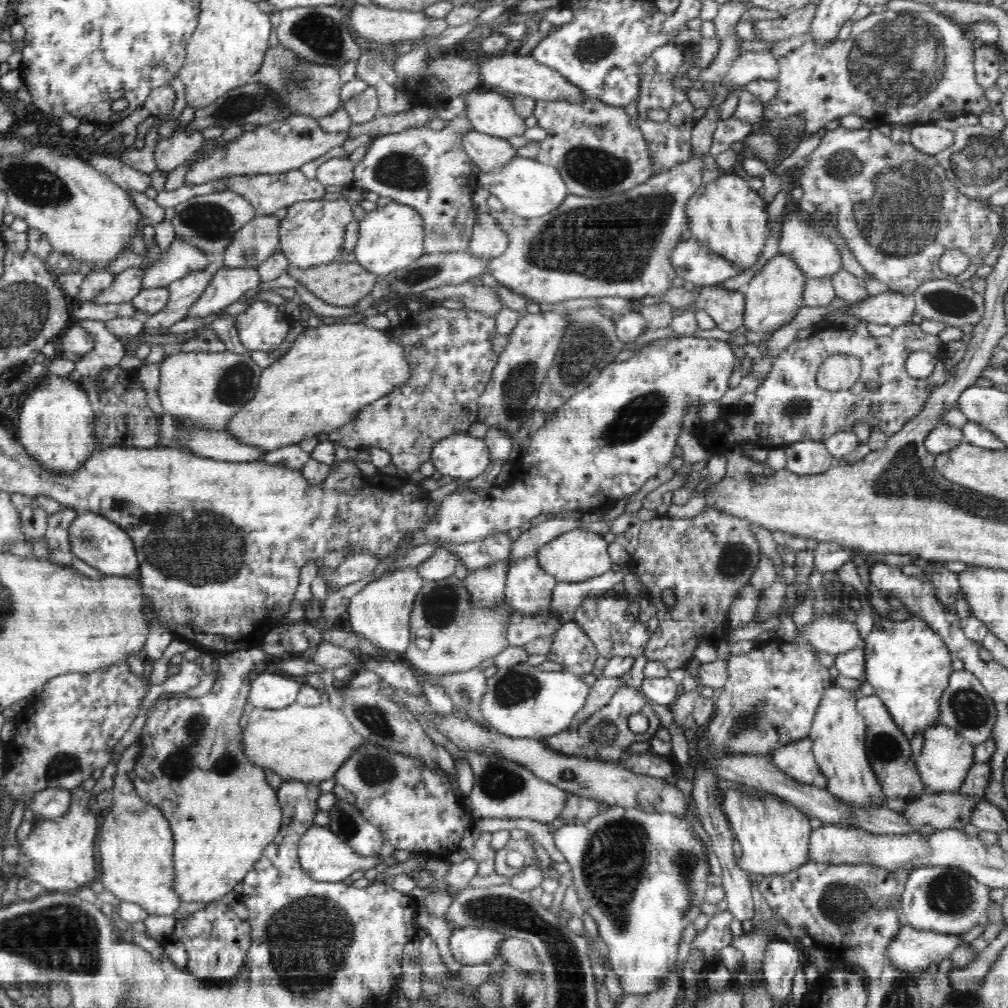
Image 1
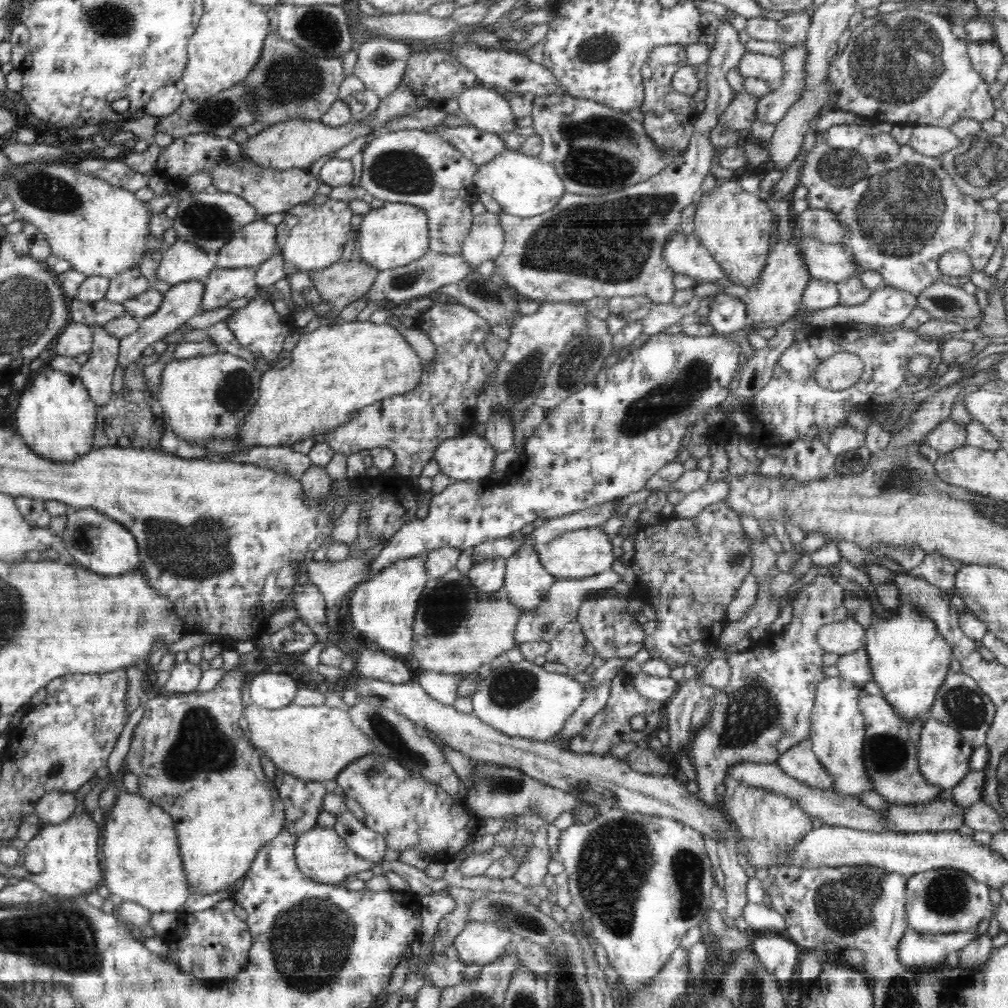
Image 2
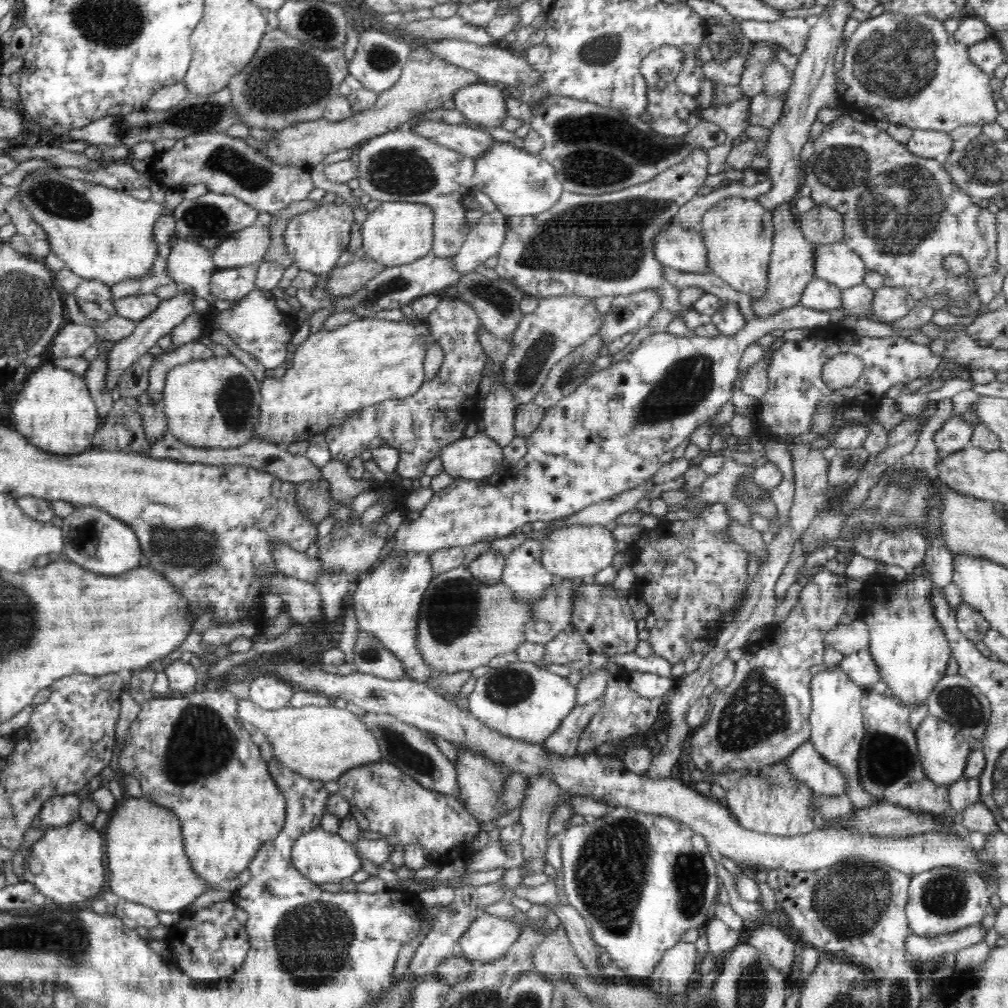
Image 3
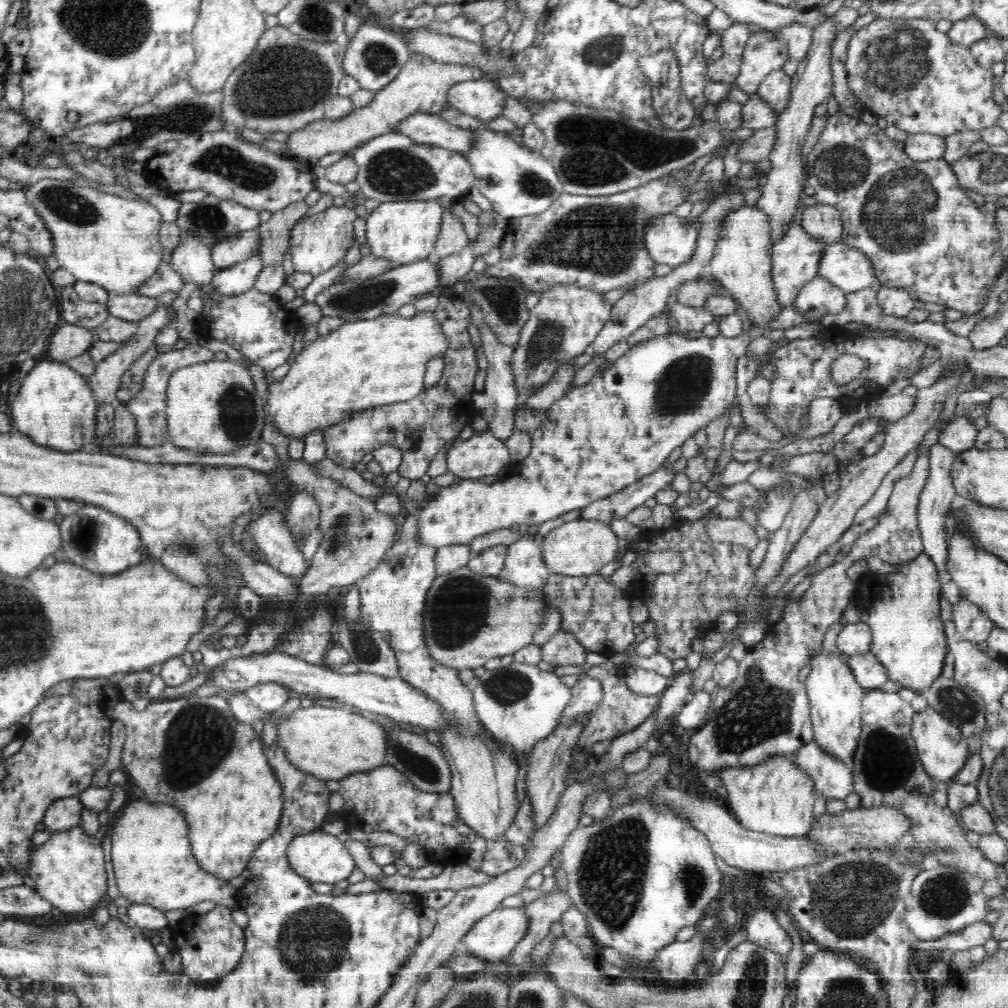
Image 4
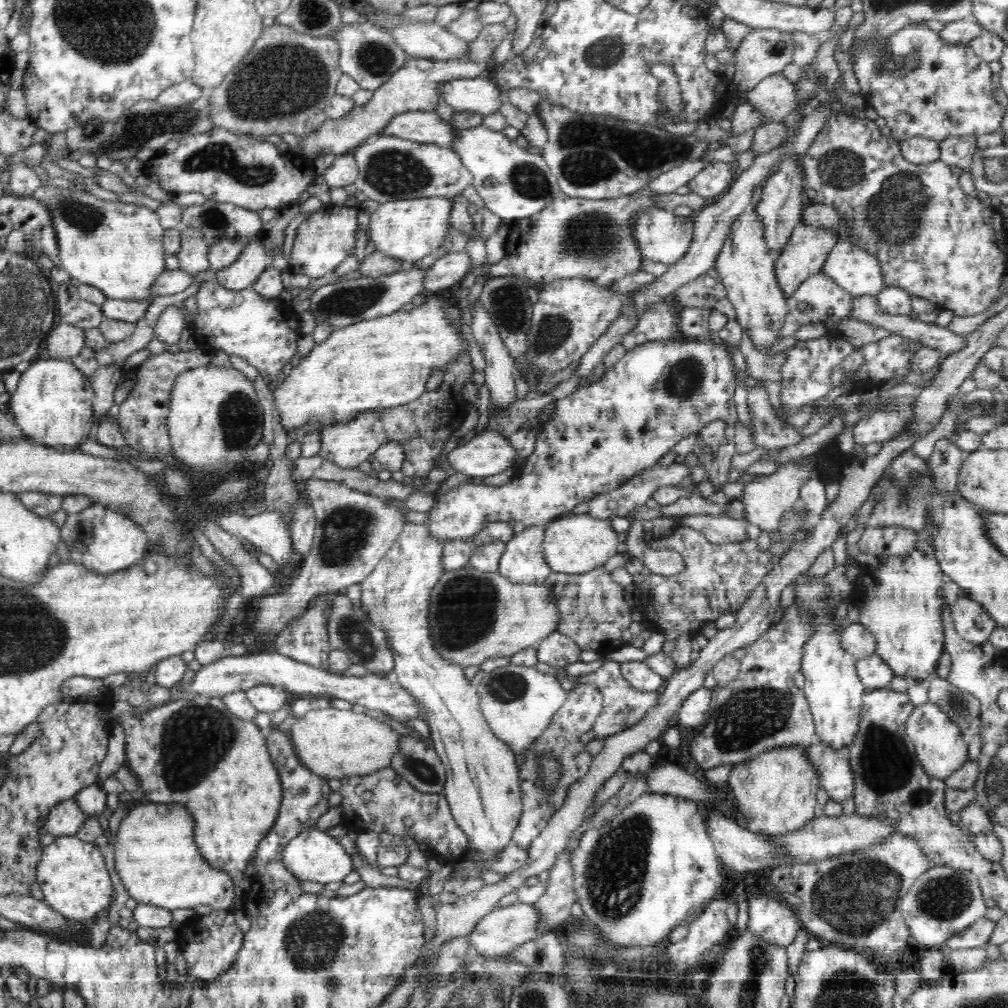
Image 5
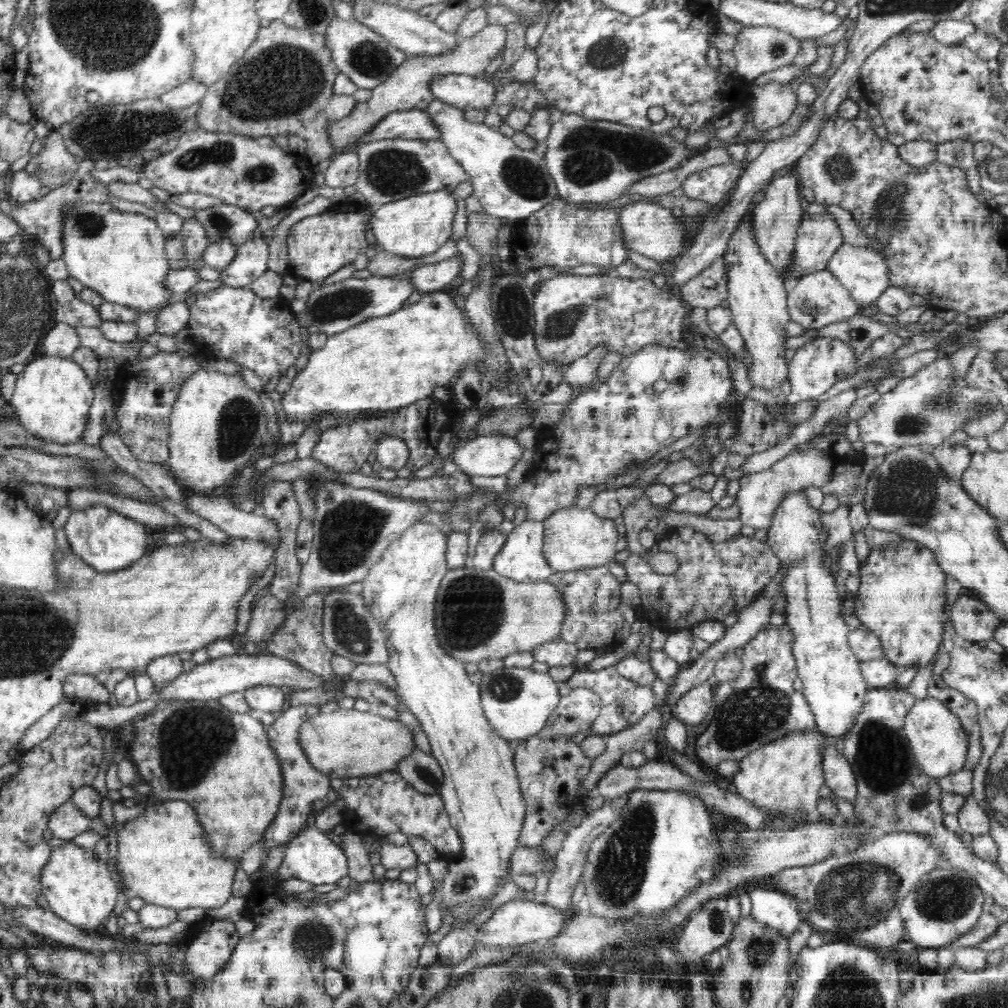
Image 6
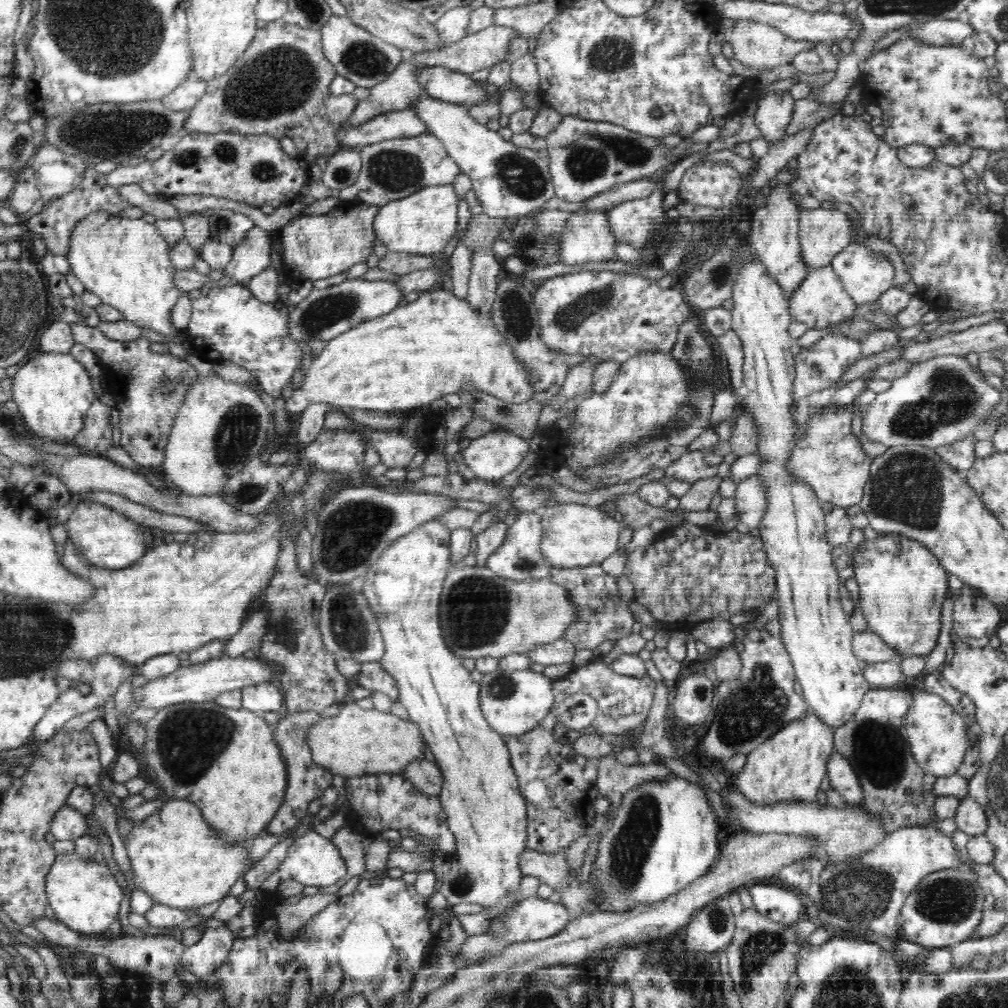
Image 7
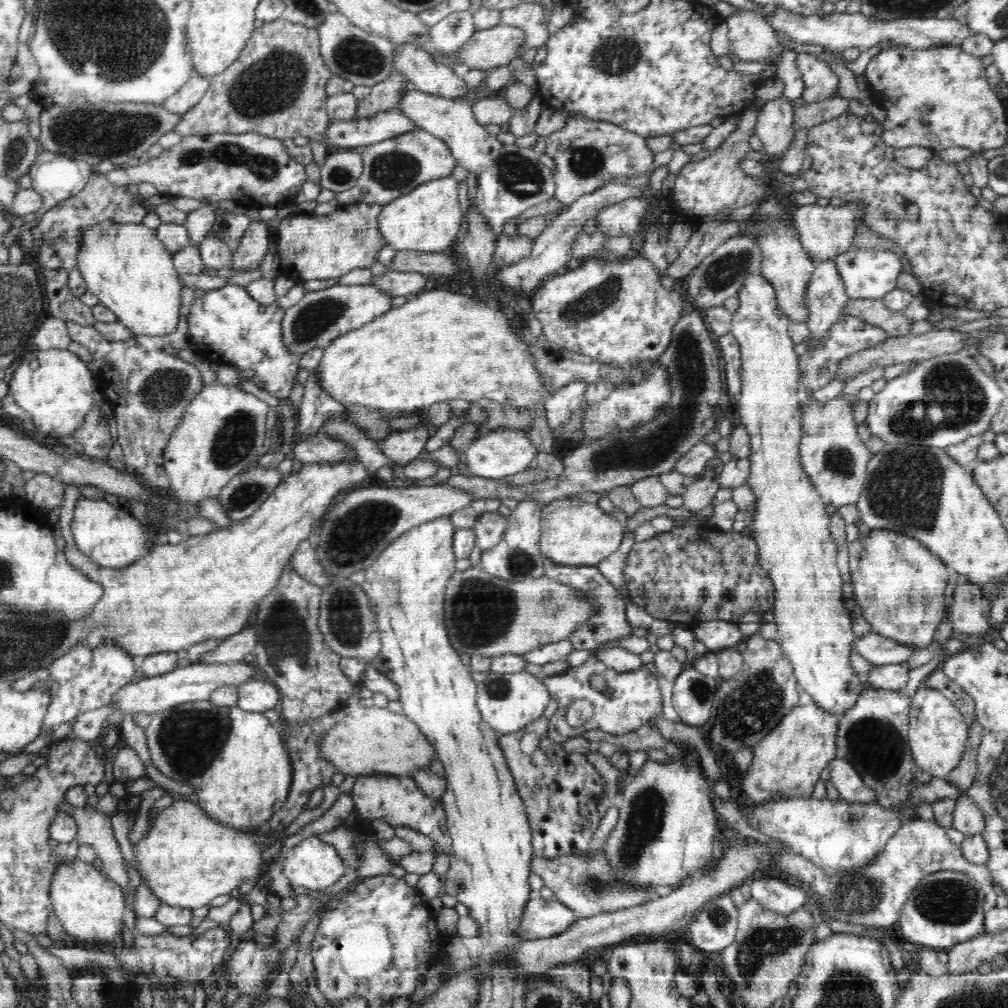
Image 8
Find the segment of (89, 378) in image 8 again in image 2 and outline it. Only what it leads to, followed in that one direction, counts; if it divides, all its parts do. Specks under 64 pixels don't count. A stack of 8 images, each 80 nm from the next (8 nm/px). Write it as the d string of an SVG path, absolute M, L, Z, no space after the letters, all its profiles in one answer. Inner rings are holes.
M46 363L22 391L16 408L16 430L33 452L52 462L70 464L93 450L98 407L79 375L52 369Z

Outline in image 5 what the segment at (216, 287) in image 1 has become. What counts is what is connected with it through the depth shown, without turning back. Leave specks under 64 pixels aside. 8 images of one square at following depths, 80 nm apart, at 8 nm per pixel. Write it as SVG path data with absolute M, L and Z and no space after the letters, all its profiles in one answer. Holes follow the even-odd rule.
M254 238L232 264L215 271L214 281L228 290L242 290L252 287L252 283L268 266L271 266L271 258L266 253L266 247L261 240Z

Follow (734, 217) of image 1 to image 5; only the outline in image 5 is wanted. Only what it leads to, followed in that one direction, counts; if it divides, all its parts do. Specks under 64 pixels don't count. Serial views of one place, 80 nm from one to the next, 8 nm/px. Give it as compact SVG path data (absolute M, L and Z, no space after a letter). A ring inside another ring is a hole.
M748 207L736 218L720 252L714 269L718 271L728 300L733 304L736 312L735 318L750 337L753 347L759 350L760 354L770 354L768 348L774 342L783 342L778 334L788 314L787 298L778 285L774 272L776 258L768 252L764 240L764 229L759 214L754 208Z

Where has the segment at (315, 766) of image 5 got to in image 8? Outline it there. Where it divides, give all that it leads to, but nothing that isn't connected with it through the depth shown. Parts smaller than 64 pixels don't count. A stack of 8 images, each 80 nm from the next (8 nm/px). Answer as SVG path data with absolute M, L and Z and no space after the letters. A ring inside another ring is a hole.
M358 692L347 700L345 717L318 738L319 752L344 775L396 775L410 777L420 768L429 768L436 758L432 743L406 715L376 706L362 707Z

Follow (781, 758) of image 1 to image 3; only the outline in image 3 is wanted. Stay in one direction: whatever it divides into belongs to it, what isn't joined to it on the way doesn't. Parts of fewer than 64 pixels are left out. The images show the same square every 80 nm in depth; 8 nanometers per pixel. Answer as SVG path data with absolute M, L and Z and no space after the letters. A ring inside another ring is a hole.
M812 741L804 742L785 760L790 773L810 787L814 794L846 794L848 783L844 773L818 754Z

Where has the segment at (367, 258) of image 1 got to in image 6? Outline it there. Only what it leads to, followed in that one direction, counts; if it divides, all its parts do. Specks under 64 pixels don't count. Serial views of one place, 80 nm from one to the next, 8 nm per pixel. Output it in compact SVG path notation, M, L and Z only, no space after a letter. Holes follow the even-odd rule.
M436 190L388 202L372 211L370 224L374 239L389 253L417 258L428 256L450 240L456 208L456 197L448 190Z

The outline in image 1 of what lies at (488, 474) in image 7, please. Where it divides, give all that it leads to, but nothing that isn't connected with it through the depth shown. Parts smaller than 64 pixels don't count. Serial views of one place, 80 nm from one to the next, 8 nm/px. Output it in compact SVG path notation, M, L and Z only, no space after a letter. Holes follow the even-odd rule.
M456 433L440 440L431 453L434 467L453 479L479 477L491 464L485 440L465 433Z

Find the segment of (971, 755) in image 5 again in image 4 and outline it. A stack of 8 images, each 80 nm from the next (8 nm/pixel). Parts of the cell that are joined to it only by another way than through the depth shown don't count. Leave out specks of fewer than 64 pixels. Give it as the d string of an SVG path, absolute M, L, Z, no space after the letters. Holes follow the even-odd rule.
M938 677L928 687L930 692L924 696L927 706L932 707L940 715L946 717L952 724L960 727L962 736L967 740L971 754L979 754L981 751L981 732L985 727L986 707L983 698L965 684L958 684L954 679Z

